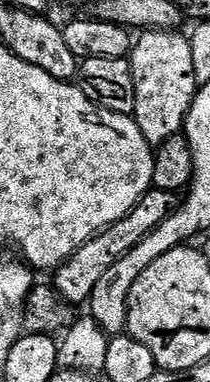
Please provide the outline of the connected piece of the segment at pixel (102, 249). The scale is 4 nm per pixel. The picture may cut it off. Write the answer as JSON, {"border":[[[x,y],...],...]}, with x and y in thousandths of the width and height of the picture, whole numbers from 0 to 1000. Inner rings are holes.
{"border":[[[733,492],[705,497],[700,510],[590,571],[543,581],[452,623],[429,623],[324,686],[305,686],[281,699],[257,720],[267,728],[252,730],[262,757],[329,793],[410,793],[429,783],[443,751],[481,733],[481,723],[500,723],[500,712],[519,712],[519,702],[538,702],[538,691],[557,691],[576,670],[652,649],[652,639],[671,639],[671,628],[690,628],[710,607],[729,607],[805,563],[833,558],[838,537],[838,510]]]}

